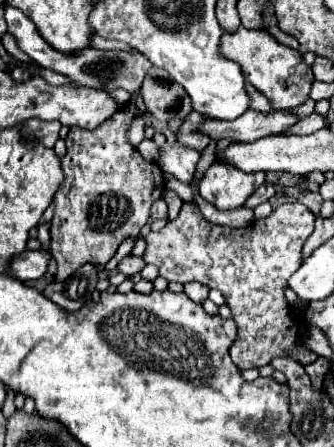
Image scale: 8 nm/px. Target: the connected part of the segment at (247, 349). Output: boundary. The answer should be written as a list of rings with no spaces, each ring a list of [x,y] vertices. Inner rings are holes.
[[[186,202],[180,214],[168,220],[160,232],[146,236],[144,262],[154,264],[168,282],[200,282],[224,294],[238,324],[238,338],[230,348],[230,356],[240,370],[260,368],[276,356],[290,356],[306,366],[318,356],[302,344],[304,314],[290,308],[284,292],[288,278],[302,264],[302,246],[314,232],[314,220],[314,214],[304,204],[292,202],[278,206],[268,218],[246,228],[228,228],[204,220],[198,206]]]

